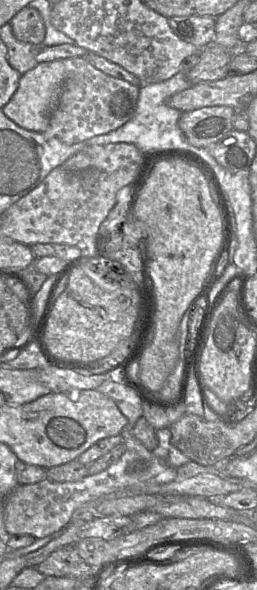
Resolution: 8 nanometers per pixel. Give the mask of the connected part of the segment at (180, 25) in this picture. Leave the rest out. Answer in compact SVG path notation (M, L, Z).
M175 16L168 18L173 32L182 40L203 49L214 40L216 17L212 16Z

